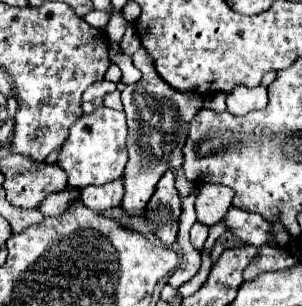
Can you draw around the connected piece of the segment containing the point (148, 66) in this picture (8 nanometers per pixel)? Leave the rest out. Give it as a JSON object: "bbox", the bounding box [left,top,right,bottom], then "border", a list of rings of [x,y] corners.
{"bbox":[121,46,203,216],"border":[[[143,46],[133,54],[133,64],[143,72],[143,78],[133,86],[125,86],[125,90],[121,92],[125,114],[127,114],[127,128],[129,128],[127,134],[129,160],[123,176],[125,194],[123,194],[121,208],[125,210],[127,216],[145,216],[147,202],[153,196],[159,178],[167,170],[175,170],[183,164],[183,146],[185,146],[189,122],[201,110],[203,98],[197,92],[183,94],[167,86],[167,82],[163,82],[157,76],[151,56]]]}

